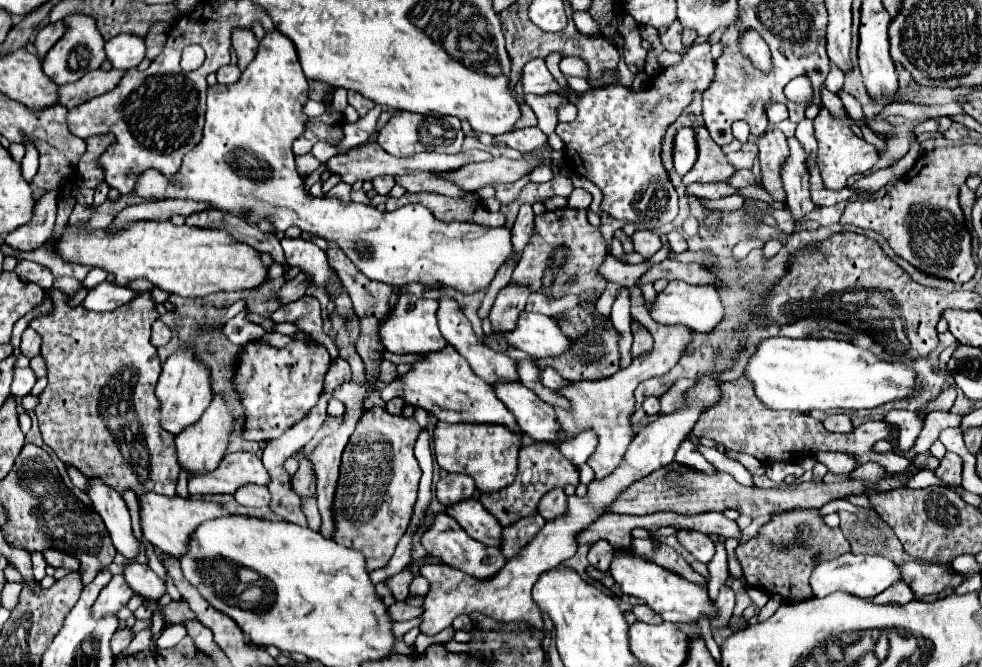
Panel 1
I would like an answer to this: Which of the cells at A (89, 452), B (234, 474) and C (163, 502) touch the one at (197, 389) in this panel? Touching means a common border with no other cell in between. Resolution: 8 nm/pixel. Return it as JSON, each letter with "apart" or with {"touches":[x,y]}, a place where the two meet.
{"A":{"touches":[159,405]},"B":"apart","C":"apart"}

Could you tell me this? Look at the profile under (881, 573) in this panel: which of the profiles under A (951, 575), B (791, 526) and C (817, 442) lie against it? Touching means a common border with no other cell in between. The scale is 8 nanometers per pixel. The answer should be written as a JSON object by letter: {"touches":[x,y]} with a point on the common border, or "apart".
{"A":{"touches":[899,572]},"B":{"touches":[810,578]},"C":"apart"}

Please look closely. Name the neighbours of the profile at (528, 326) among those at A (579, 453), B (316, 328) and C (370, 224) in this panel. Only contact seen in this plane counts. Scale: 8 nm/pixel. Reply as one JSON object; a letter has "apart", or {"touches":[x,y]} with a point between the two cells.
{"A":"apart","B":"apart","C":"apart"}

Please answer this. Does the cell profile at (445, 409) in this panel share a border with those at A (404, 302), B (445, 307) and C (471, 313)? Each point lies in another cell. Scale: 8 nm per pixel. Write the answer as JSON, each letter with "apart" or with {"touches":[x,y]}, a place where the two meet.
{"A":{"touches":[434,351]},"B":{"touches":[469,365]},"C":"apart"}

